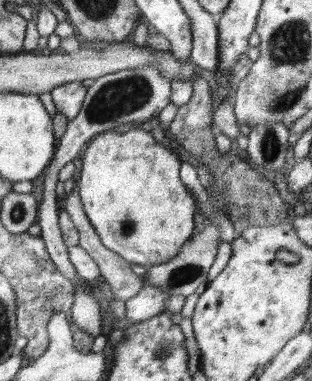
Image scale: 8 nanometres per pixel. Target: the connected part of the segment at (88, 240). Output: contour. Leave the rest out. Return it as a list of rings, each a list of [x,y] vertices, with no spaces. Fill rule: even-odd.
[[[74,186],[75,191],[71,191],[69,195],[66,196],[66,206],[64,210],[70,215],[72,222],[75,224],[77,231],[79,232],[79,245],[86,250],[86,252],[96,261],[99,266],[100,275],[104,276],[106,282],[110,285],[112,293],[114,293],[116,300],[122,300],[122,302],[128,302],[130,298],[134,298],[138,292],[144,287],[144,280],[140,276],[134,274],[130,268],[130,263],[126,262],[116,251],[106,248],[102,244],[98,233],[95,228],[91,225],[88,220],[87,214],[83,209],[83,204],[81,203],[81,198],[77,190],[77,186]]]

